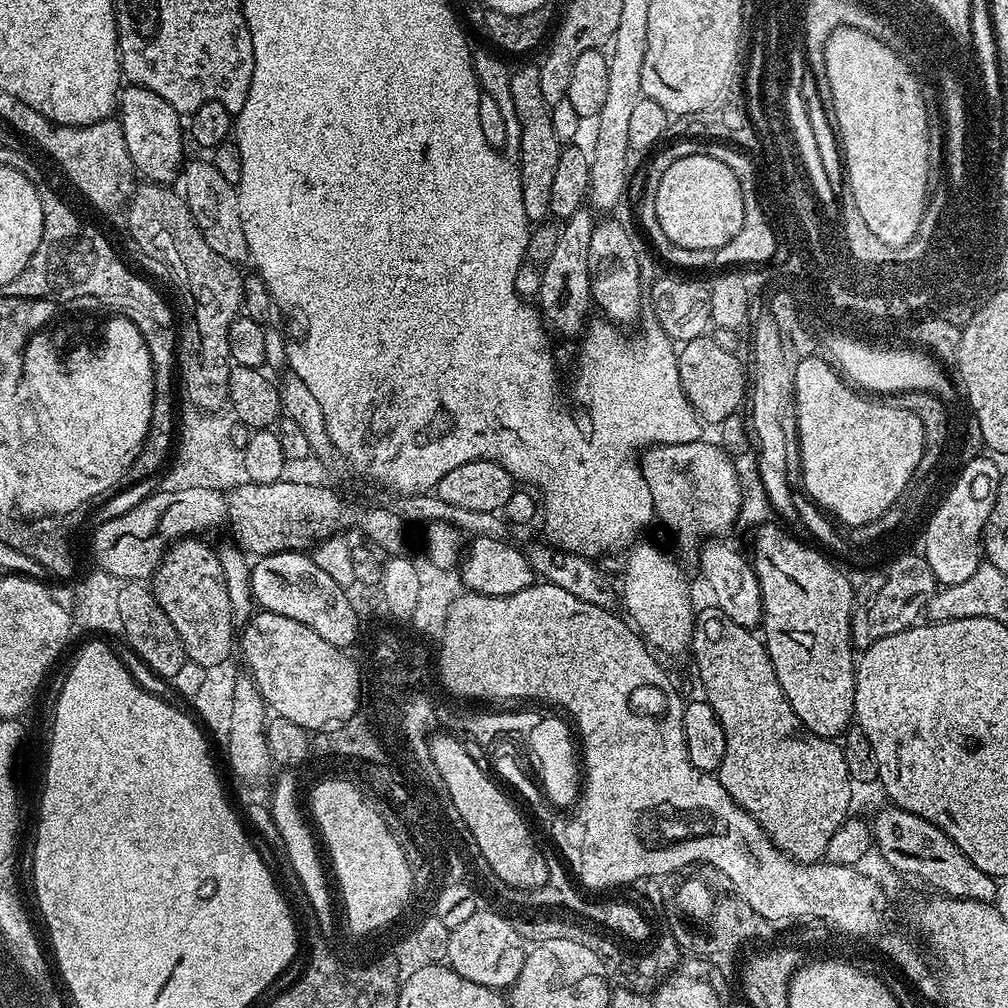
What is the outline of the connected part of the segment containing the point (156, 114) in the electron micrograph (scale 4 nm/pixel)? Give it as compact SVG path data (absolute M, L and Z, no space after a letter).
M128 86L118 97L118 119L126 138L126 148L135 159L138 170L147 174L153 184L171 185L179 177L186 160L186 128L180 125L181 113L176 112L170 102L158 98L154 90Z

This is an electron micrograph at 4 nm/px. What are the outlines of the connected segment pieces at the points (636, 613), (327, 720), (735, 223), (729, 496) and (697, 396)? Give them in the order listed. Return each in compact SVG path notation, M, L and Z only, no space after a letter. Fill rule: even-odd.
M633 543L631 552L632 557L624 568L624 581L618 584L618 596L622 604L624 600L627 619L653 649L687 653L692 642L694 607L688 597L688 580L683 570L652 544Z
M257 611L239 633L238 652L244 655L247 675L276 716L286 718L305 730L327 729L337 722L349 720L360 708L362 701L356 697L356 672L348 660L344 660L338 652L333 652L328 644L316 639L312 632L301 628L301 625L302 622L294 622L294 618L282 618L282 614Z
M706 154L679 158L666 168L654 198L657 220L668 242L699 254L715 253L742 230L744 203L738 178L724 162Z
M707 439L643 449L640 473L646 478L655 519L657 516L684 548L695 549L702 538L723 537L739 521L740 479L728 455L718 446L710 446Z
M708 334L683 341L676 361L678 362L678 378L682 382L682 390L686 394L688 404L695 410L705 425L722 422L722 418L730 418L741 411L740 403L746 400L746 364L739 360L736 352L718 346L718 342Z

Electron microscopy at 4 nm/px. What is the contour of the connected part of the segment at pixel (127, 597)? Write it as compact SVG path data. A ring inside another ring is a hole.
M128 582L121 585L118 601L122 636L137 656L144 660L162 678L178 677L185 671L187 656L178 632L166 612L153 595L151 589L142 582Z

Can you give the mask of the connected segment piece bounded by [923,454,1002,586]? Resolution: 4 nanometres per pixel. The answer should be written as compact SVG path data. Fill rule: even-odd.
M981 454L974 458L969 464L968 472L963 472L960 476L960 484L956 484L956 489L952 491L952 496L946 497L944 508L936 512L933 519L930 520L930 526L927 527L923 540L925 542L926 562L934 574L937 585L945 586L959 584L966 578L970 578L980 564L985 559L986 549L984 547L984 527L988 517L988 509L994 506L996 497L996 480L997 474L1001 473L1001 465L995 464L987 455Z

